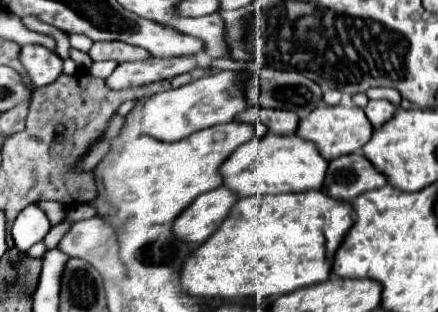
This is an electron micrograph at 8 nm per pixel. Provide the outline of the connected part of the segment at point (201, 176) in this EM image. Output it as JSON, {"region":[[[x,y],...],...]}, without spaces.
{"region":[[[227,122],[199,130],[179,142],[159,142],[149,136],[139,136],[125,144],[125,150],[103,176],[107,202],[117,208],[117,216],[123,220],[137,218],[145,224],[173,222],[199,194],[223,184],[219,166],[235,148],[263,134],[267,134],[267,126],[261,122]]]}

